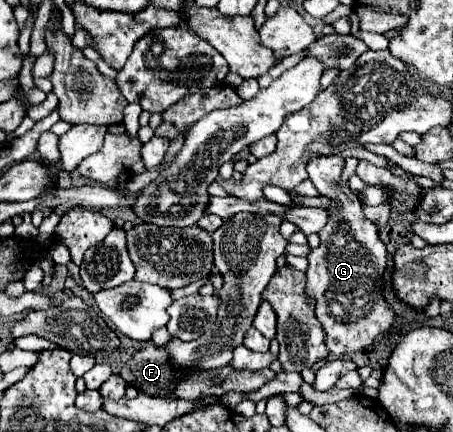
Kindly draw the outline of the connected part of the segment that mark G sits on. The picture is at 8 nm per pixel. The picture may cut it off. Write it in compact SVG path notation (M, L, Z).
M338 155L318 157L308 163L308 175L320 197L330 199L328 223L318 233L320 245L308 255L306 293L316 297L316 317L326 331L326 347L332 357L350 355L372 345L372 341L390 331L398 315L382 297L382 273L386 271L386 247L378 239L378 229L362 213L362 203L348 185L340 185L344 161Z

